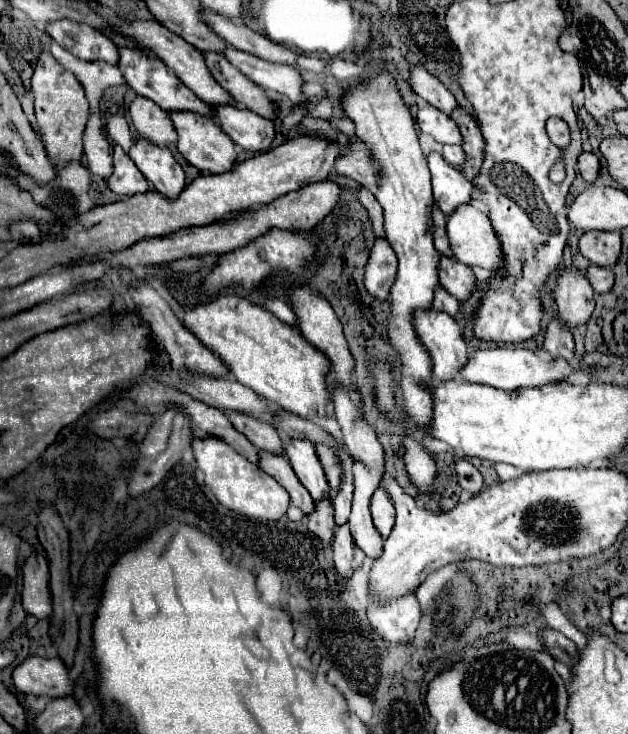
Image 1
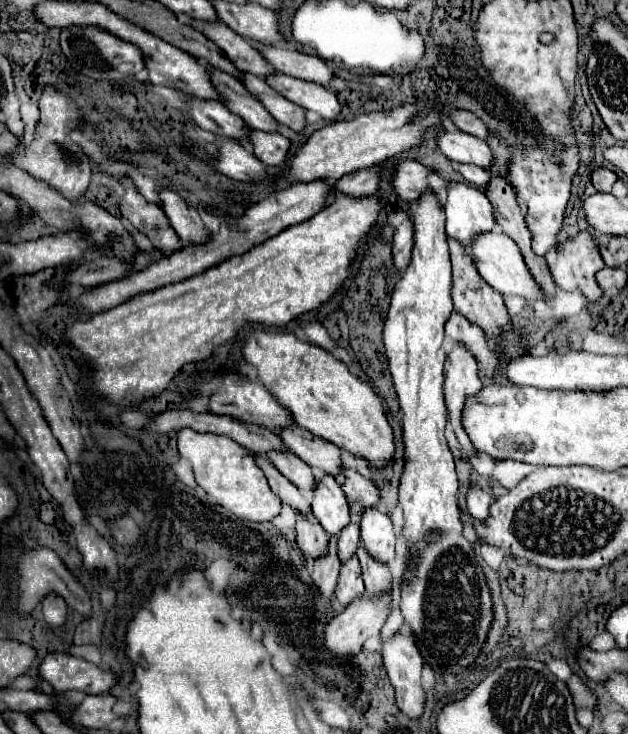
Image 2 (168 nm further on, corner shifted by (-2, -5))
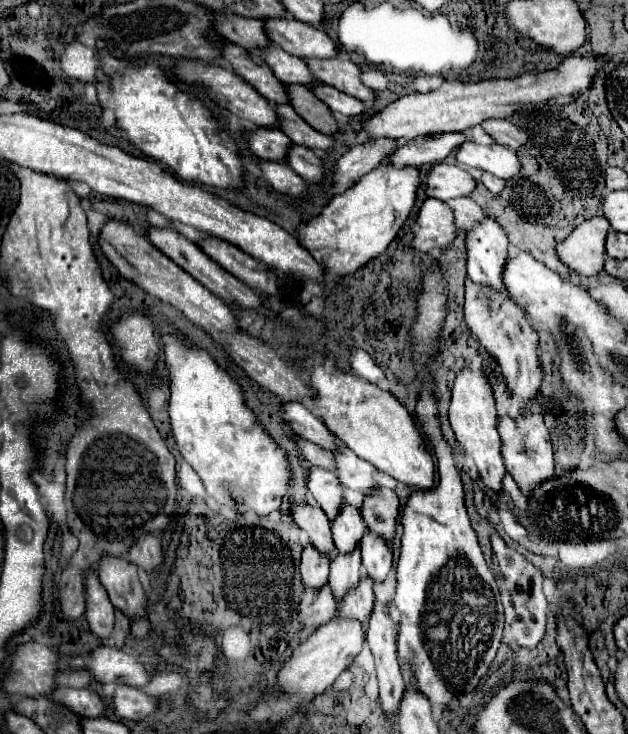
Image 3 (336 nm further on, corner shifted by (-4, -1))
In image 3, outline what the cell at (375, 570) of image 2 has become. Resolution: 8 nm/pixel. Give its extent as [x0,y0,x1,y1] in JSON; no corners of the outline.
[366,602,406,718]

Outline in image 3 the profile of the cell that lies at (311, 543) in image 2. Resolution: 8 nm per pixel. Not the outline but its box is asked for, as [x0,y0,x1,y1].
[300,546,330,590]

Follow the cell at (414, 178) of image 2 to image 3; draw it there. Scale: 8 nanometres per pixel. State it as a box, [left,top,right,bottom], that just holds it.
[428,162,476,200]

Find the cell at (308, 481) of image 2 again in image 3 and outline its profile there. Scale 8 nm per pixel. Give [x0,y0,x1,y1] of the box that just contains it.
[308,468,346,520]

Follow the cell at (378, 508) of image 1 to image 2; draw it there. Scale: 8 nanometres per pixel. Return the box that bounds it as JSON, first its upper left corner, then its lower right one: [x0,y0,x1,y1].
[360,508,396,562]

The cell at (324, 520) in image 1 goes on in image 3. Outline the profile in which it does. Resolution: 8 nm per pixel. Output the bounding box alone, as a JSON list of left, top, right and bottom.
[298,586,336,630]

